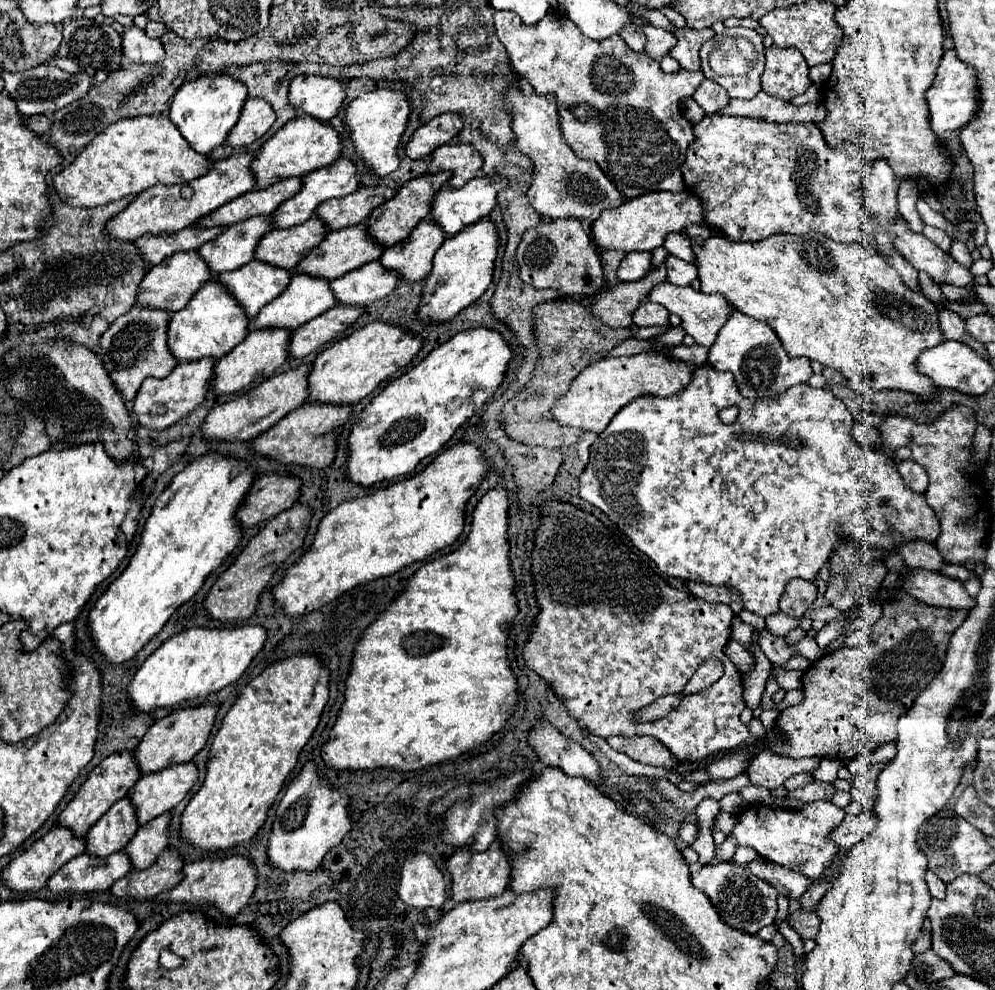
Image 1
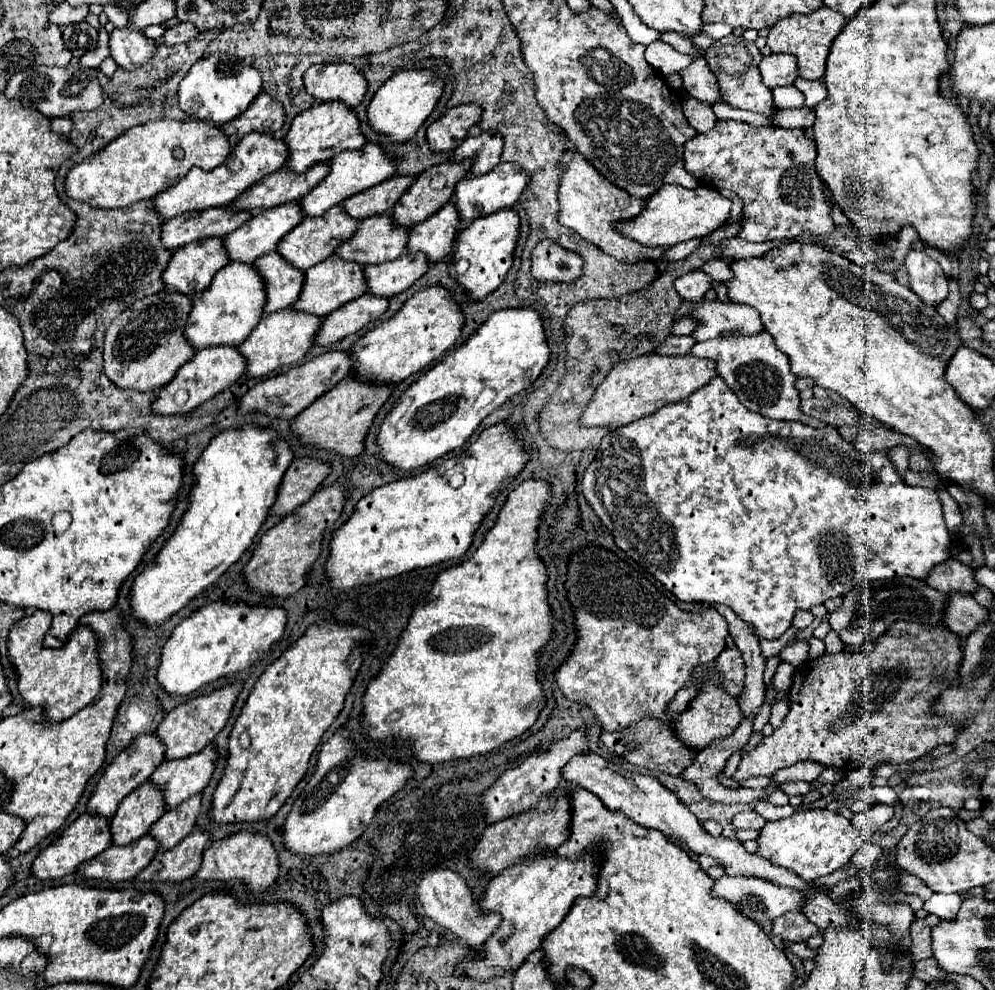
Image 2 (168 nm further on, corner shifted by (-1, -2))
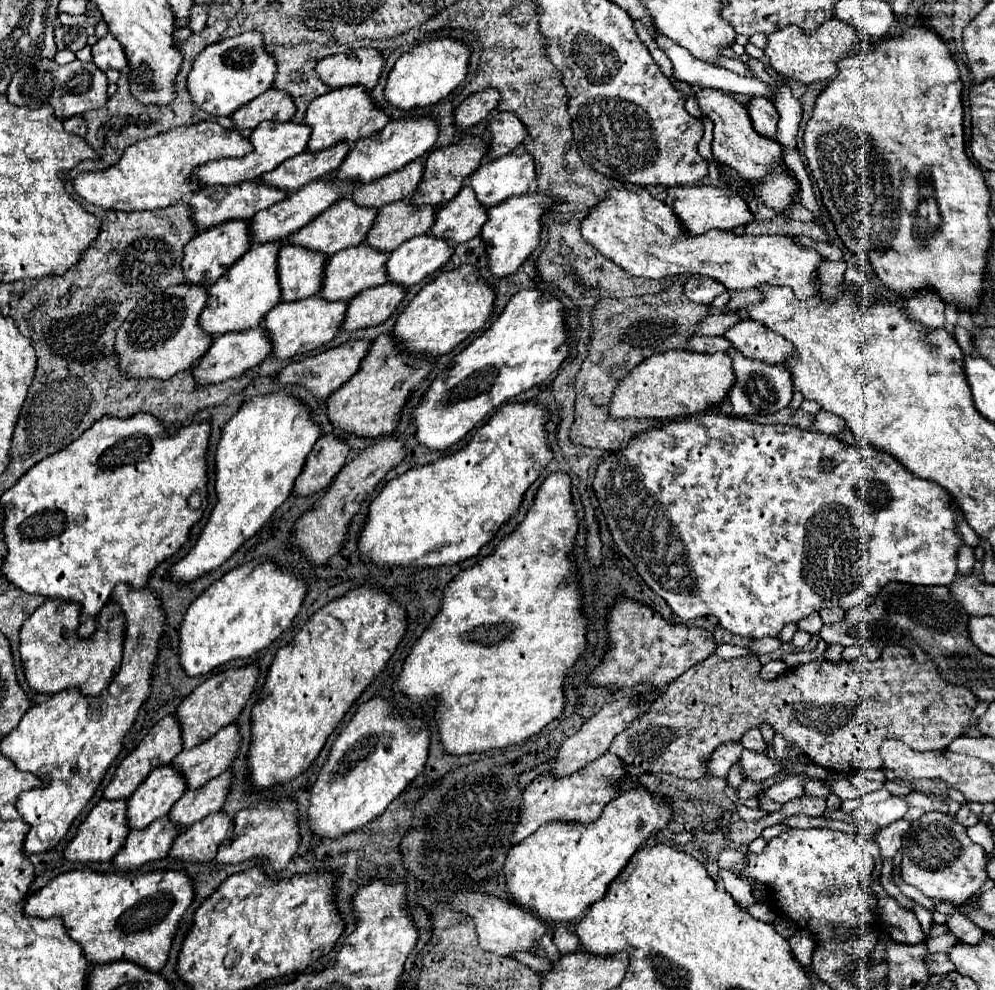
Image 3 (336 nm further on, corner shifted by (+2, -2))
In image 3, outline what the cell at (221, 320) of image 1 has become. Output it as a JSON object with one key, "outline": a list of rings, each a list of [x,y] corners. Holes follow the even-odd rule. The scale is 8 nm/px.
{"outline":[[[285,241],[265,243],[251,247],[227,273],[223,273],[209,287],[209,301],[203,309],[199,323],[211,335],[223,335],[229,331],[245,331],[255,325],[261,325],[265,315],[281,301],[279,277],[277,277],[277,253]]]}

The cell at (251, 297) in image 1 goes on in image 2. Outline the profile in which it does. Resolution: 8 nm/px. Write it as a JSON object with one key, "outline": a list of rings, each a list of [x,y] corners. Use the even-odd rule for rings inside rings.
{"outline":[[[278,253],[258,257],[254,261],[254,269],[264,281],[266,291],[264,317],[290,307],[290,303],[298,299],[298,293],[304,283],[304,273],[286,263]]]}

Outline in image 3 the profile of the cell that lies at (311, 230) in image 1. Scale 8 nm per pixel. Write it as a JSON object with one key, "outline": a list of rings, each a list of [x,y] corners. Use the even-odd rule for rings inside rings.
{"outline":[[[341,199],[341,201],[333,203],[327,211],[323,211],[319,217],[315,217],[311,223],[307,223],[303,229],[293,233],[289,237],[289,241],[293,245],[301,245],[301,247],[307,247],[311,251],[321,251],[325,255],[333,255],[333,253],[337,253],[341,249],[361,245],[365,241],[369,229],[375,223],[377,211],[379,209],[375,209],[375,207],[357,205],[353,199]]]}

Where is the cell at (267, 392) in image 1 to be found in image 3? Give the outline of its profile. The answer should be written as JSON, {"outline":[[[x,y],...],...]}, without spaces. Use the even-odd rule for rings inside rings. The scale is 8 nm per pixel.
{"outline":[[[357,339],[357,341],[347,341],[339,347],[333,347],[333,349],[327,349],[319,355],[313,355],[313,357],[305,357],[303,361],[295,361],[295,363],[289,363],[281,373],[279,373],[279,381],[281,383],[305,383],[305,387],[315,393],[315,397],[321,397],[321,399],[327,399],[331,397],[343,383],[347,383],[357,371],[359,371],[359,365],[361,365],[361,359],[367,355],[371,347],[371,341],[367,339]]]}

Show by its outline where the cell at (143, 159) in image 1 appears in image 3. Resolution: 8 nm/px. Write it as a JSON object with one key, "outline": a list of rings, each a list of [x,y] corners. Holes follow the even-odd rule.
{"outline":[[[203,121],[189,127],[175,127],[169,133],[155,135],[127,147],[115,167],[99,173],[81,173],[75,179],[75,191],[89,203],[115,211],[155,211],[175,205],[195,193],[189,181],[193,171],[207,161],[221,157],[243,157],[251,151],[251,141],[235,129],[225,129],[215,121]]]}

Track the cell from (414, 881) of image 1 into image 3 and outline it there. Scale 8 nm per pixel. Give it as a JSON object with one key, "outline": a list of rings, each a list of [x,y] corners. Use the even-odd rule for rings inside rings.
{"outline":[[[459,893],[451,899],[451,907],[469,915],[475,921],[481,949],[495,953],[495,955],[503,955],[503,957],[513,957],[515,953],[533,951],[537,941],[549,929],[541,919],[523,911],[519,905],[507,903],[499,897],[491,897],[491,895],[483,895],[483,893]]]}

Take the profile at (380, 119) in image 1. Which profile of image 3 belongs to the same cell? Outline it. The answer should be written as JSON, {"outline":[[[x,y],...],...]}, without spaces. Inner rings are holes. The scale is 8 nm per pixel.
{"outline":[[[449,37],[429,39],[401,55],[393,71],[389,73],[385,97],[389,103],[397,105],[403,111],[433,105],[445,99],[465,79],[469,59],[471,59],[471,47],[467,43],[459,39],[449,39]]]}

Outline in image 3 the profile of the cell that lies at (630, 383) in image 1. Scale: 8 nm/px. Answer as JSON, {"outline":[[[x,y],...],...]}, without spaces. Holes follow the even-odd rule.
{"outline":[[[673,349],[651,355],[635,367],[615,389],[611,401],[611,417],[615,419],[677,419],[697,415],[725,401],[735,383],[733,361],[727,353],[695,353]]]}

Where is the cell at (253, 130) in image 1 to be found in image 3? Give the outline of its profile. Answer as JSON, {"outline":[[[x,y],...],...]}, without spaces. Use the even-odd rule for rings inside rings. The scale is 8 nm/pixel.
{"outline":[[[271,89],[259,99],[253,99],[247,107],[241,111],[235,111],[231,119],[237,127],[255,129],[261,121],[289,121],[295,115],[295,103],[293,99],[279,89]]]}

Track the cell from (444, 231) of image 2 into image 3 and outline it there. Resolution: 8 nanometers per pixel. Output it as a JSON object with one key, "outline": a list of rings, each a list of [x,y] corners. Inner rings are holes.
{"outline":[[[465,185],[455,199],[437,211],[431,233],[449,243],[465,243],[481,233],[485,221],[487,209],[479,203],[475,191],[471,191],[471,185]]]}

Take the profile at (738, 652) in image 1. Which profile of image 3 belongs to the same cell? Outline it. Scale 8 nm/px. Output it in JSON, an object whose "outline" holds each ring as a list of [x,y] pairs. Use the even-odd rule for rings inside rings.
{"outline":[[[899,645],[885,647],[875,661],[815,661],[793,667],[773,681],[763,681],[759,669],[761,663],[753,653],[737,659],[719,659],[715,653],[709,655],[675,679],[645,715],[613,739],[609,749],[627,765],[635,765],[647,773],[669,773],[694,780],[707,769],[707,761],[717,747],[729,741],[741,741],[749,727],[767,723],[775,733],[781,733],[785,741],[795,743],[815,765],[833,773],[845,773],[845,765],[853,771],[881,767],[879,747],[885,739],[899,739],[915,751],[947,749],[953,739],[965,733],[973,707],[979,703],[965,687],[947,683],[933,663],[917,663],[911,659],[911,653]]]}

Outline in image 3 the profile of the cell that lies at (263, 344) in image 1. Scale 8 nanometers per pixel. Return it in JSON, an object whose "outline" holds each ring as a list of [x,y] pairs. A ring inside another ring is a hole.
{"outline":[[[319,295],[301,299],[301,301],[291,301],[291,303],[281,301],[277,307],[273,307],[267,313],[263,321],[263,327],[273,341],[273,355],[279,359],[289,359],[295,355],[311,353],[327,345],[339,333],[341,323],[345,319],[345,311],[347,311],[345,301],[327,301]]]}

